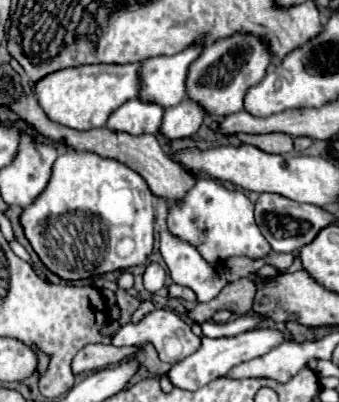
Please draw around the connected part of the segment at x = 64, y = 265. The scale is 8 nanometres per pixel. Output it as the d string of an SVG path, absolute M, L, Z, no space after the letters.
M64 150L54 166L44 192L20 214L24 236L32 244L42 264L62 280L96 280L108 272L140 266L154 246L154 194L140 174L128 166L100 158L92 152Z

